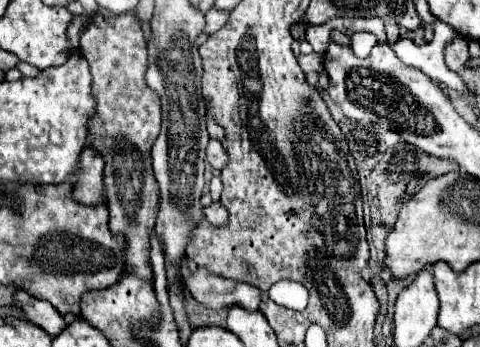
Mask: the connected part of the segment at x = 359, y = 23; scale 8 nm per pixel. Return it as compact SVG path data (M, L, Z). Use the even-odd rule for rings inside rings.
M356 18L352 22L352 32L372 32L378 38L378 44L386 42L386 32L384 32L384 22L382 18Z

